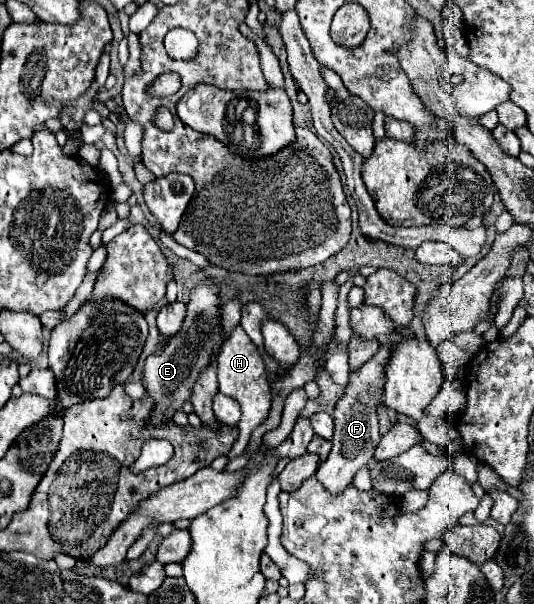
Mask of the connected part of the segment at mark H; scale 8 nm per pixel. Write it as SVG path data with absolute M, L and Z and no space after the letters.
M236 327L230 333L230 337L226 339L226 343L222 345L222 349L218 353L218 383L220 383L220 391L224 395L232 395L242 407L242 419L238 425L240 435L238 435L238 441L234 443L232 451L228 453L228 457L236 457L246 449L250 433L268 419L270 405L272 405L272 389L268 385L270 377L268 377L268 371L260 357L260 351L252 345L250 337L240 327Z

